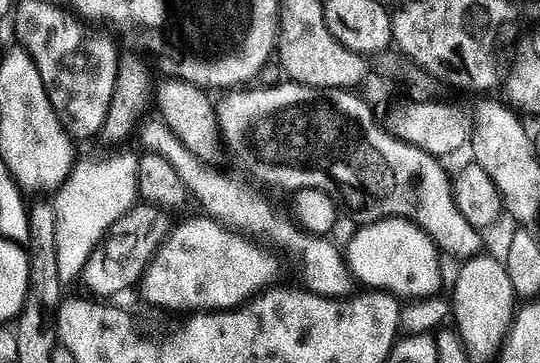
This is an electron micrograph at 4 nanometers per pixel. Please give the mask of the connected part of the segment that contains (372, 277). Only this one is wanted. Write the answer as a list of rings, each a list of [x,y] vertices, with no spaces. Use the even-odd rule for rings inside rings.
[[[404,218],[383,219],[376,224],[367,224],[351,239],[344,253],[349,270],[356,274],[368,285],[367,288],[389,292],[399,298],[421,301],[437,296],[441,291],[442,283],[442,258],[441,250],[427,232],[415,222]]]

